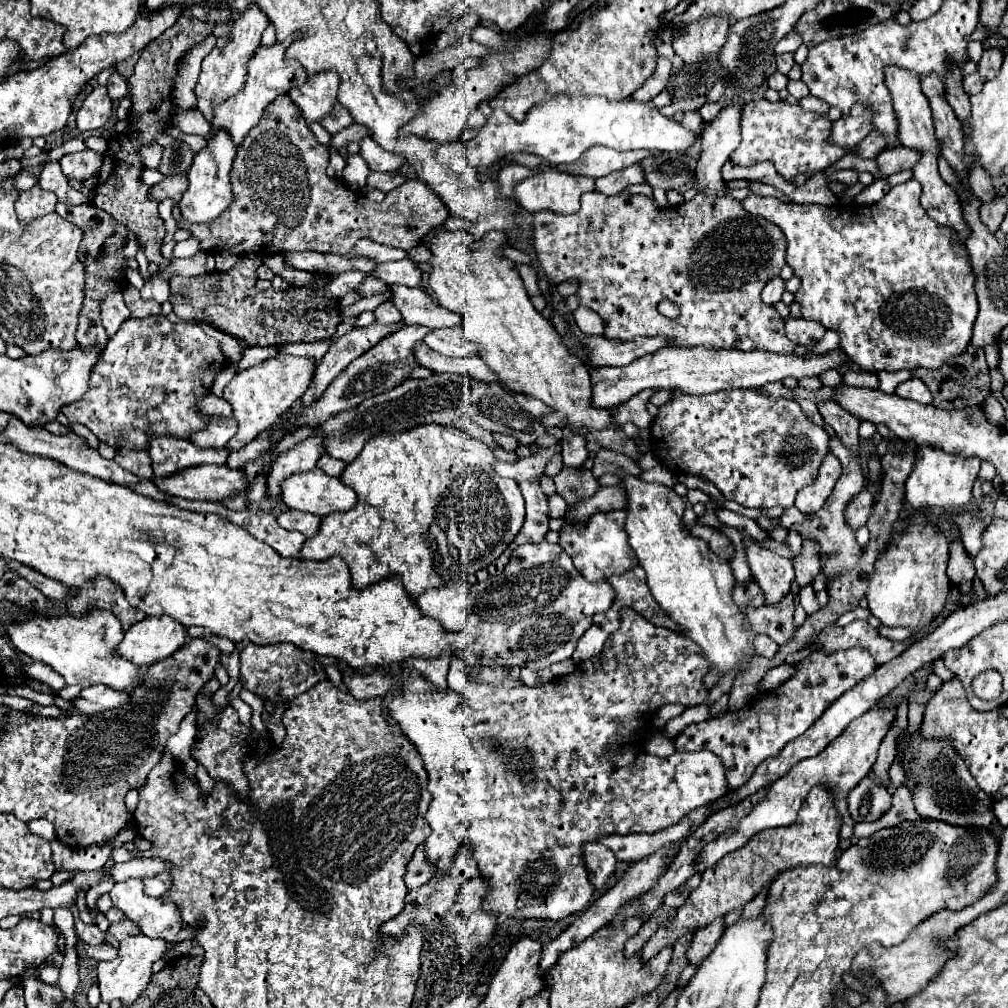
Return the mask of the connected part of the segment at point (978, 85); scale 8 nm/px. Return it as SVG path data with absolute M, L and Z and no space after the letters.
M973 72L969 76L963 78L963 88L967 94L977 94L981 88L983 88L983 80L979 76L979 72Z

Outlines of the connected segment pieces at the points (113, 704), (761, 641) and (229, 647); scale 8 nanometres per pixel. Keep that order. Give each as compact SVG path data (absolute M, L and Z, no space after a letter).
M99 684L99 686L83 688L73 704L81 714L99 714L105 710L127 706L129 702L131 702L129 692L119 692L115 688Z
M764 634L755 636L755 646L757 646L759 656L765 656L765 658L773 658L779 650L779 644L773 642L771 638L767 638L767 635Z
M213 634L207 636L206 640L217 646L221 652L231 653L235 648L234 642L225 637L219 637Z

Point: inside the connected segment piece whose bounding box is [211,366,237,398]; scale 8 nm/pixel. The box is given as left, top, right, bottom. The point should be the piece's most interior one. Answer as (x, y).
(226, 375)

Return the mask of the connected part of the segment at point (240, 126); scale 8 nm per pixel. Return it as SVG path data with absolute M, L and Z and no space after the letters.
M283 42L283 44L275 44L271 48L261 46L257 50L255 58L251 58L249 68L247 68L245 88L235 98L229 98L227 102L223 102L223 106L215 108L215 116L213 116L213 122L211 122L211 134L209 136L215 136L217 132L227 132L231 136L233 144L241 146L247 132L259 124L259 120L263 118L267 106L279 94L287 94L291 88L301 86L301 84L307 82L307 72L303 70L303 66L295 60L285 58L287 46L289 46L289 42Z

